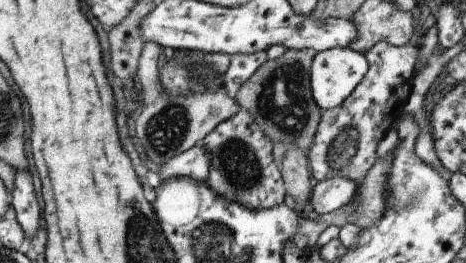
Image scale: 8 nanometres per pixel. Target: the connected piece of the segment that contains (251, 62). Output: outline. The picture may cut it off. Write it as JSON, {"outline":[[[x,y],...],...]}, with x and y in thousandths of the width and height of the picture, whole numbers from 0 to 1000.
{"outline":[[[573,190],[543,202],[543,209],[509,205],[494,213],[496,240],[491,240],[479,289],[479,308],[483,308],[479,338],[485,342],[491,369],[504,373],[517,327],[549,278],[575,217]]]}

